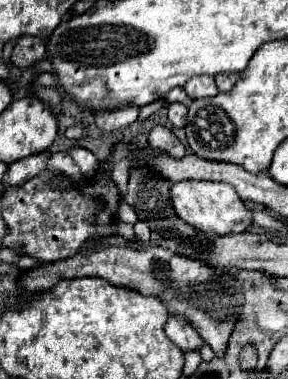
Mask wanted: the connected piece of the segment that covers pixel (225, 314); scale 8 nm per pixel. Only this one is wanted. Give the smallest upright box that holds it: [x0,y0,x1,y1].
[22,247,242,355]

